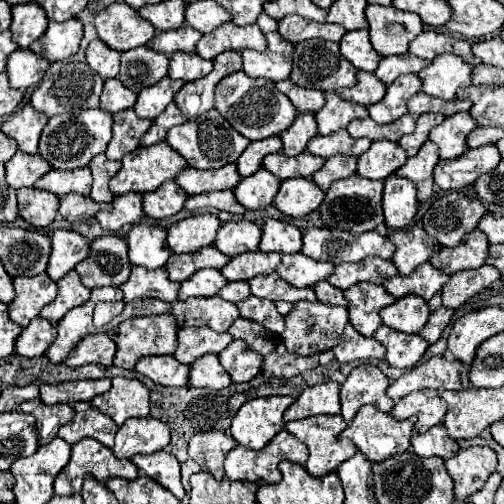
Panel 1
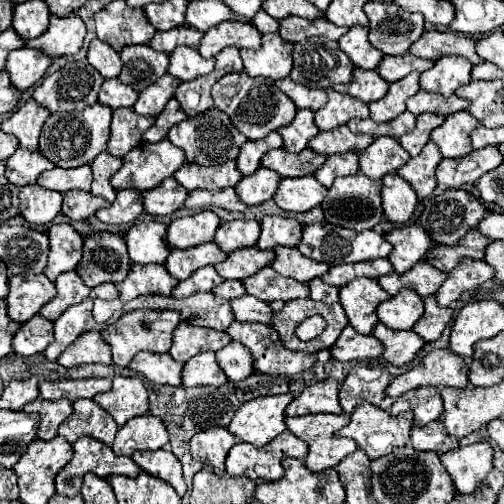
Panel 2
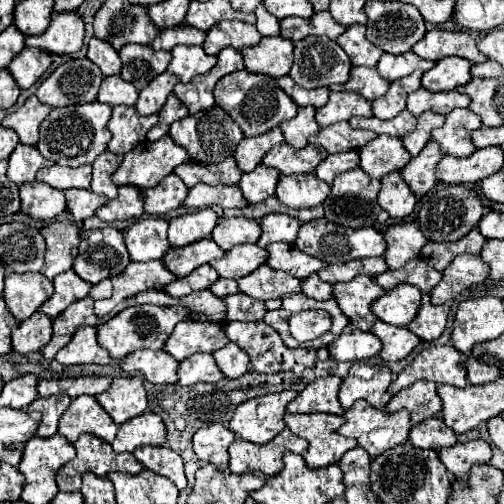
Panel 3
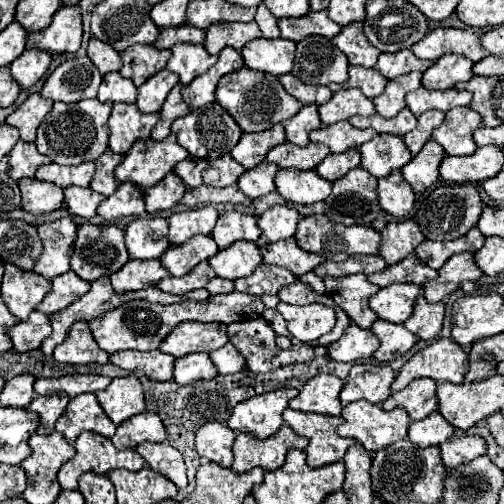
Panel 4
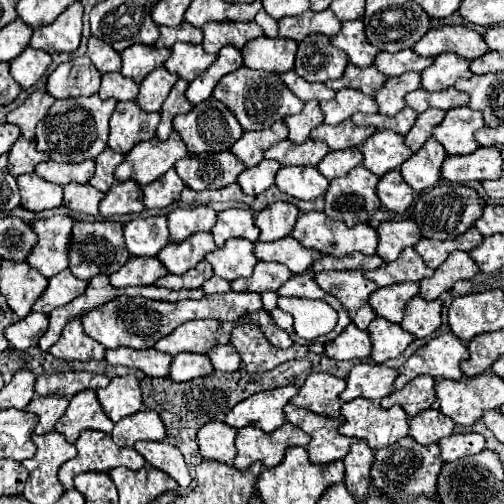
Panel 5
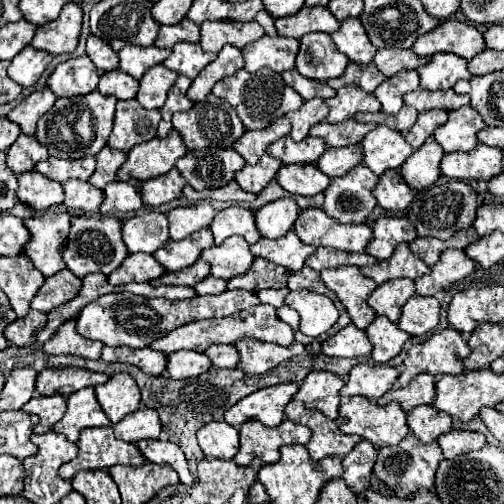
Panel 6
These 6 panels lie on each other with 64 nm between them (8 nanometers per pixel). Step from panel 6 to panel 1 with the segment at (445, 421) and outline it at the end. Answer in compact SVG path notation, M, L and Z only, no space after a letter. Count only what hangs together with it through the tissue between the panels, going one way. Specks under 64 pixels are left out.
M442 424L432 426L428 432L414 432L412 448L418 456L424 456L424 458L428 456L450 458L460 450L458 442L446 434L446 428Z

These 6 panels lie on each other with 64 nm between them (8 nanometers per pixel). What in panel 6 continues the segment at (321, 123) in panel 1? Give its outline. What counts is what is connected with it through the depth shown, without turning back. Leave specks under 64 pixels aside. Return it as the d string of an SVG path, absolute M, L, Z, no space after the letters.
M356 84L342 86L334 98L326 100L326 104L330 106L330 114L326 118L330 124L344 122L352 118L356 112L378 112L380 110L380 102L376 100L376 96L364 92Z

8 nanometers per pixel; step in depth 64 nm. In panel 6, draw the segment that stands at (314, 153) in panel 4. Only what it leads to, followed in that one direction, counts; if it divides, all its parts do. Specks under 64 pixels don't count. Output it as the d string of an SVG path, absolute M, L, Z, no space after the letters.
M282 136L268 148L268 152L284 164L316 164L326 148L326 142L314 136L306 136L302 142L294 142L290 136Z

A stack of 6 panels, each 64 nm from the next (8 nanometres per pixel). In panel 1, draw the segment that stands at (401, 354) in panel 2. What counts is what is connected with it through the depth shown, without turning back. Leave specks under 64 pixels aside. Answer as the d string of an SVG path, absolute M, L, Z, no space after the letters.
M380 326L374 338L386 348L386 362L394 368L412 368L422 358L428 342L418 334L404 334L388 326Z

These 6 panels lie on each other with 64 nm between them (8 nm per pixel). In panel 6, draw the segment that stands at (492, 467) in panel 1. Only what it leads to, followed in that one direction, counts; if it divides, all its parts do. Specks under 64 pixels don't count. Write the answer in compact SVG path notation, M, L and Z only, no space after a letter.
M450 430L438 438L442 452L446 458L454 458L458 454L468 454L472 450L480 450L486 444L486 438L480 432L472 430Z

